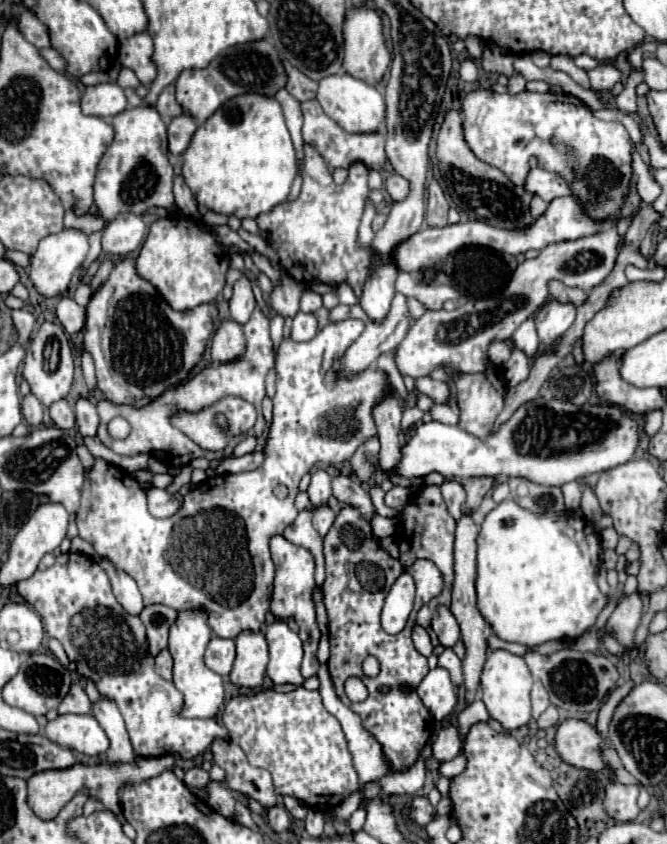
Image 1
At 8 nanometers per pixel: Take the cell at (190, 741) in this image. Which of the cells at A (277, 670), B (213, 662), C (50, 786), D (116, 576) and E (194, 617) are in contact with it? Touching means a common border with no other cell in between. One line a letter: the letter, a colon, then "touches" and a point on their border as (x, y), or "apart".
A: apart
B: apart
C: touches (155, 756)
D: touches (113, 593)
E: touches (183, 705)

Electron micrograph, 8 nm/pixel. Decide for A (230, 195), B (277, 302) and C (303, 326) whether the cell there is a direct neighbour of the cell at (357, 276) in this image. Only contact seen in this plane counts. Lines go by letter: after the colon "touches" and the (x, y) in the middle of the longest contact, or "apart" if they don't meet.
A: touches (270, 210)
B: touches (295, 279)
C: apart

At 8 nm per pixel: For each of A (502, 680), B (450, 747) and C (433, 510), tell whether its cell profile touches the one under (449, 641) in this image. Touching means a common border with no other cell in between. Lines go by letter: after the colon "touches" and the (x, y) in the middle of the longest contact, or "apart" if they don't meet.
A: apart
B: apart
C: touches (436, 609)

